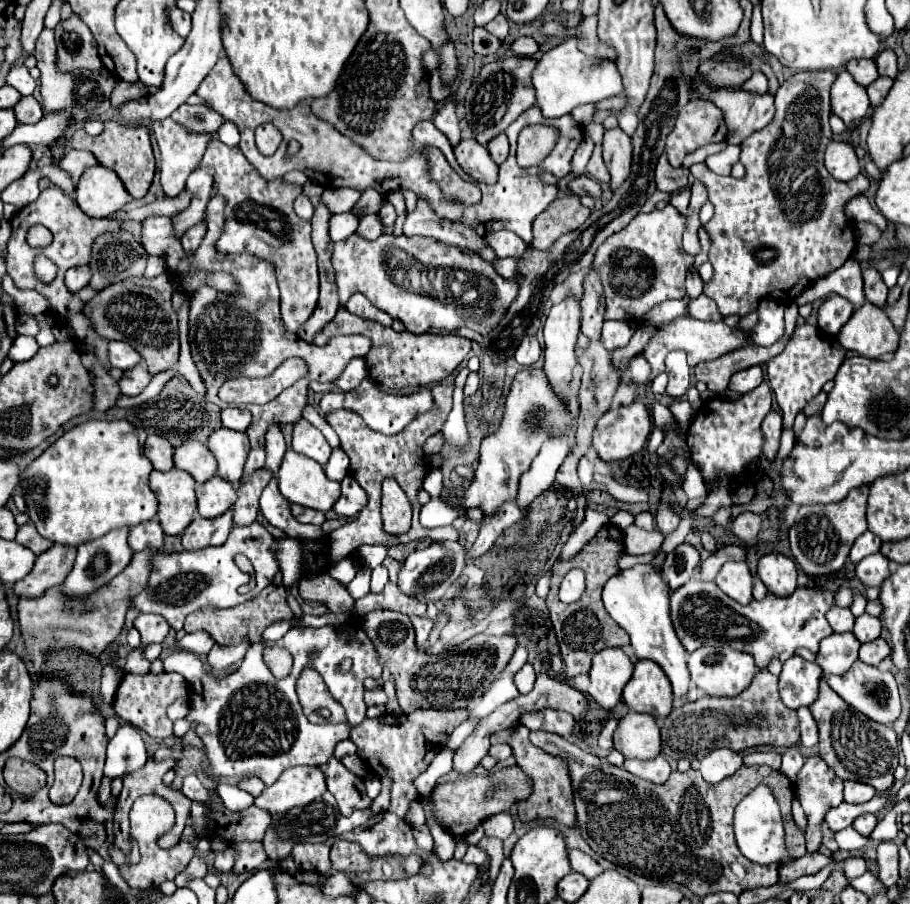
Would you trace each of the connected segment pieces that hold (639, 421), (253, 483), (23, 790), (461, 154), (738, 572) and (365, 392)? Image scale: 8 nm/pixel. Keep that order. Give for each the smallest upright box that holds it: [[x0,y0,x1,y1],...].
[[593,400,653,462],[233,470,271,526],[5,758,47,796],[455,138,499,184],[715,562,753,604],[319,378,435,436]]

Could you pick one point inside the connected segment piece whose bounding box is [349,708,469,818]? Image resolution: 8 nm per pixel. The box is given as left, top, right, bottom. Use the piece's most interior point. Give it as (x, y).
(404, 744)

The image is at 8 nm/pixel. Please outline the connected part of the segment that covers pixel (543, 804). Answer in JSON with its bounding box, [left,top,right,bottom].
[493,724,577,828]

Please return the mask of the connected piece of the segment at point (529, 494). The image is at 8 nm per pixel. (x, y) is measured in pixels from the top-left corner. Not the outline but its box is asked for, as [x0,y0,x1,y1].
[517,438,569,508]

